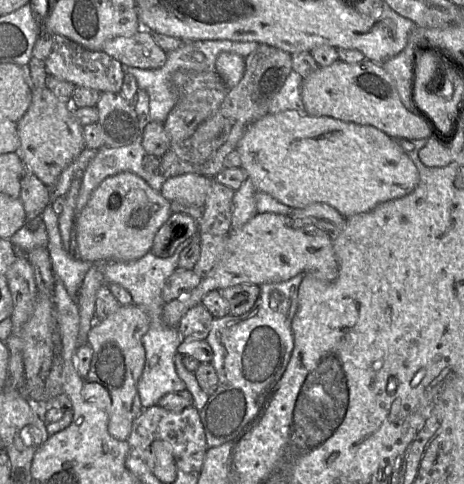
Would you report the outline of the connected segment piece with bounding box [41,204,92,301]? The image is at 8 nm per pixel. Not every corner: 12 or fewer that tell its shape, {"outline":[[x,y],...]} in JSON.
{"outline":[[51,204],[41,214],[52,269],[76,296],[92,263],[74,258],[62,244]]}

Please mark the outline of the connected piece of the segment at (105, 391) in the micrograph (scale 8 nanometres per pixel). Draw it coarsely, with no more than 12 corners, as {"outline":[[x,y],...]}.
{"outline":[[134,303],[93,324],[82,395],[128,439],[143,410],[149,314]]}

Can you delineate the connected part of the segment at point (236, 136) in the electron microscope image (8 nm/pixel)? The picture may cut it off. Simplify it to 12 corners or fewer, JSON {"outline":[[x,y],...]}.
{"outline":[[292,55],[245,57],[217,112],[161,157],[161,175],[215,178],[269,113]]}

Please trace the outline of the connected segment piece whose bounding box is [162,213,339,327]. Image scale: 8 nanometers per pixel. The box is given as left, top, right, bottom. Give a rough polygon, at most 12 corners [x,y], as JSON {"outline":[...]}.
{"outline":[[288,215],[231,230],[193,290],[163,306],[183,315],[212,291],[297,274],[332,282],[333,235]]}

